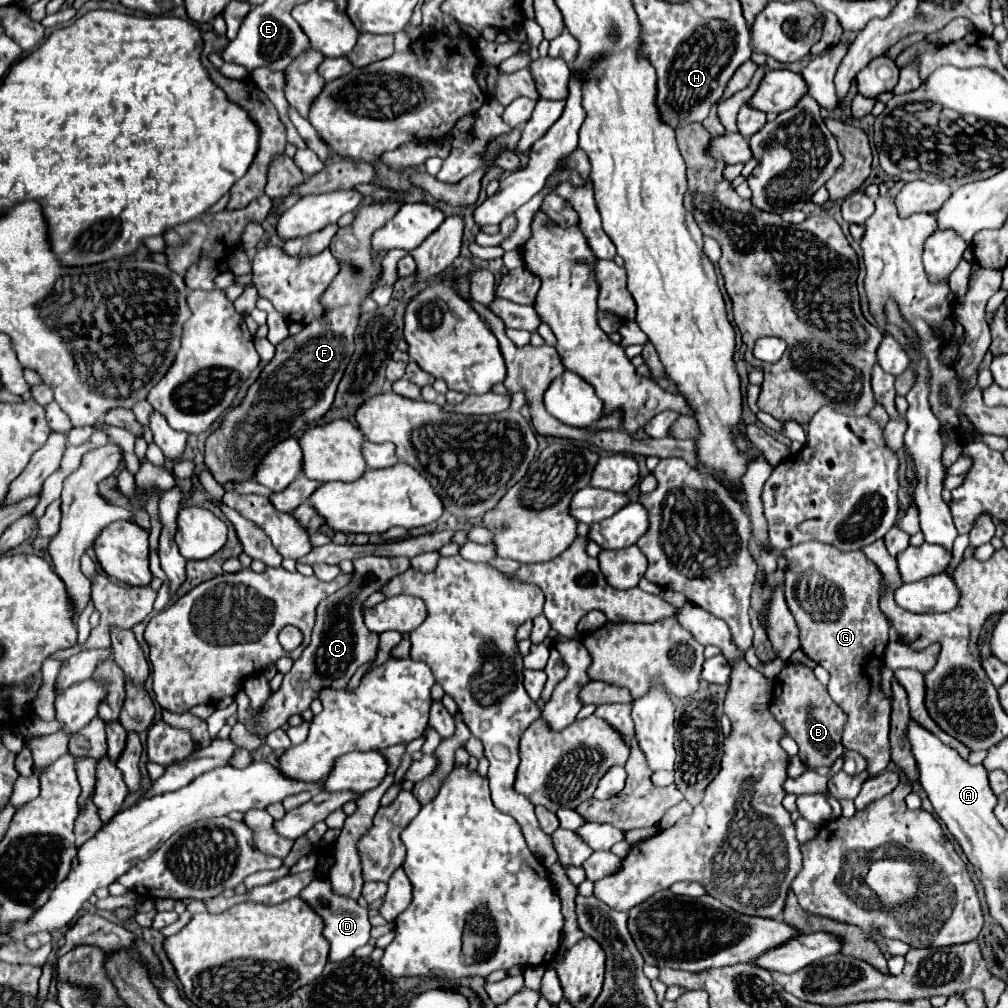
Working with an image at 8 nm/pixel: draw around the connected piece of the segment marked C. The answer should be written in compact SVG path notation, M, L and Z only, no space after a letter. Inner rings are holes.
M363 556L363 558L357 558L353 564L355 564L355 572L353 572L351 582L345 588L341 588L339 592L331 594L327 600L323 600L323 604L319 604L311 644L305 648L301 658L297 662L293 662L293 668L285 674L281 688L265 700L265 704L259 708L257 714L249 712L249 698L243 690L235 696L235 702L239 708L237 710L239 722L243 722L245 728L253 736L259 736L263 740L269 732L281 728L291 714L299 714L299 712L307 710L311 700L317 698L319 688L347 686L347 682L351 680L355 670L361 664L365 664L377 656L379 636L365 628L361 604L367 600L367 596L377 592L387 580L405 572L411 566L411 562L409 562L409 558L403 558L403 556L397 556L397 558Z

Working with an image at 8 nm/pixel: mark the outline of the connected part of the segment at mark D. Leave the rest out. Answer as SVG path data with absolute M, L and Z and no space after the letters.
M317 876L307 888L303 888L303 892L299 896L305 898L311 904L311 908L315 908L315 912L319 912L323 916L323 920L327 922L327 928L323 930L323 936L331 944L331 952L329 952L329 960L331 962L341 962L341 960L349 958L359 946L365 946L369 942L371 924L369 924L367 910L361 908L355 900L347 900L343 896L335 896L331 892L331 882L327 878Z

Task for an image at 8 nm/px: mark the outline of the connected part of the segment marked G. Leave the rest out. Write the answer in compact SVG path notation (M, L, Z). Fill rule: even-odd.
M819 542L791 546L783 556L787 560L783 588L787 588L787 606L801 630L801 650L831 674L829 694L847 714L845 750L857 750L867 760L869 776L877 776L891 762L891 702L883 700L877 674L889 642L889 622L879 610L881 572L863 552L839 552ZM809 574L819 574L825 580L809 580Z

